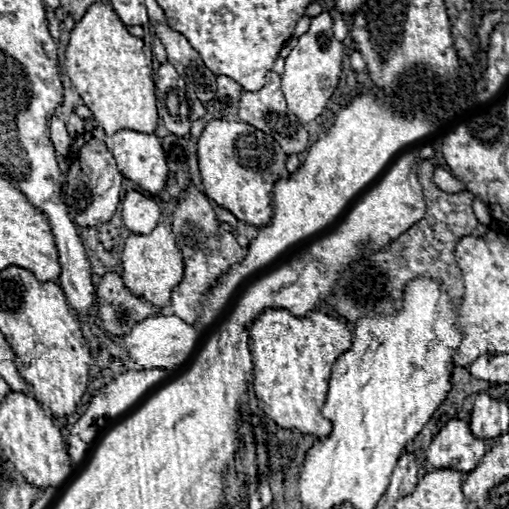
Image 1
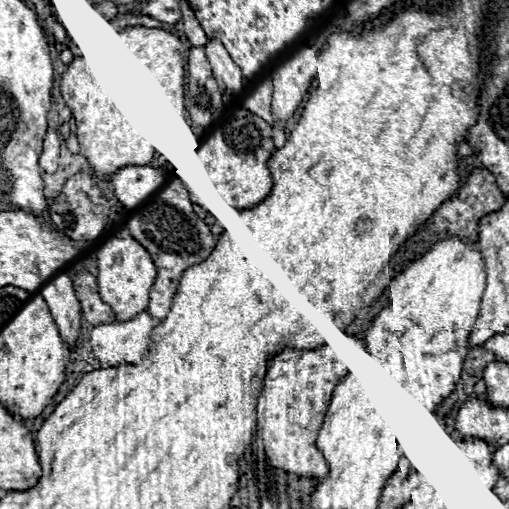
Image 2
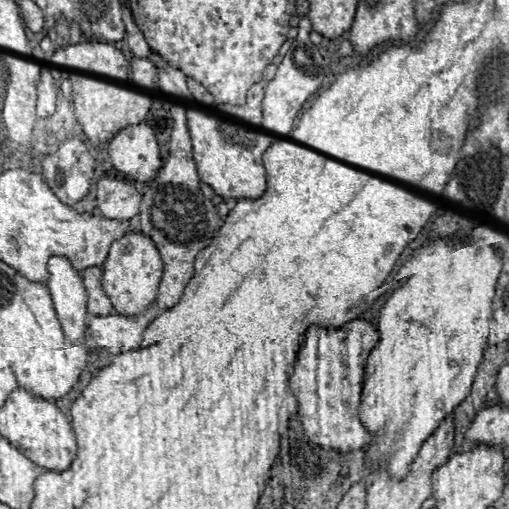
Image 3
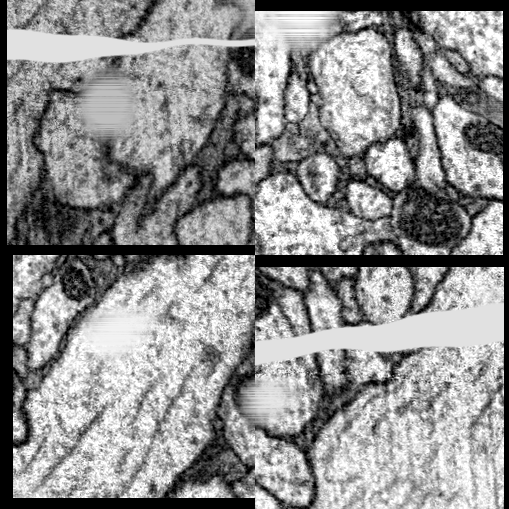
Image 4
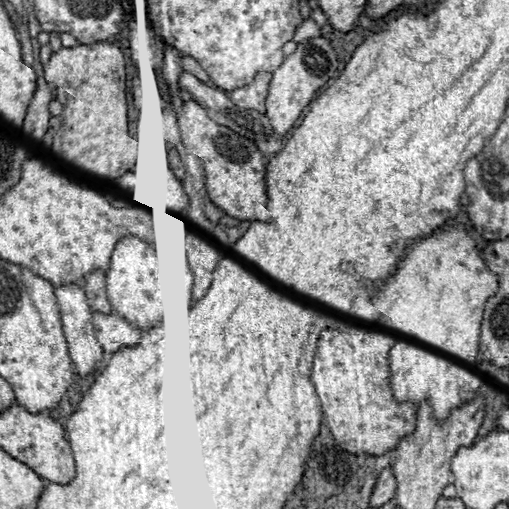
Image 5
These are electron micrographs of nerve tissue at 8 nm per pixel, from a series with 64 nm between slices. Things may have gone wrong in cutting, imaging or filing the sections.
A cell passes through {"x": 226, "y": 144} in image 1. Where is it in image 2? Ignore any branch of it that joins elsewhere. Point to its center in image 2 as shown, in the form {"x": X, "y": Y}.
{"x": 233, "y": 149}

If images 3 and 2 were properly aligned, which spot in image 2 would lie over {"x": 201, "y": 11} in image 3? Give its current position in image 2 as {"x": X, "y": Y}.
{"x": 250, "y": 8}

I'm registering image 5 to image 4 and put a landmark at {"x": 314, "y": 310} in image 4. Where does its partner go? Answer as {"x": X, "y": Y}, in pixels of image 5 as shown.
{"x": 63, "y": 298}

